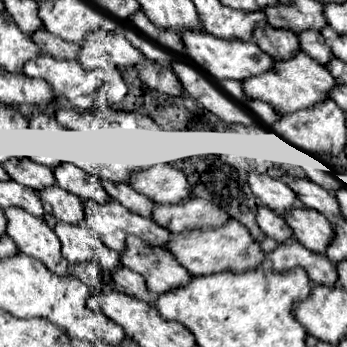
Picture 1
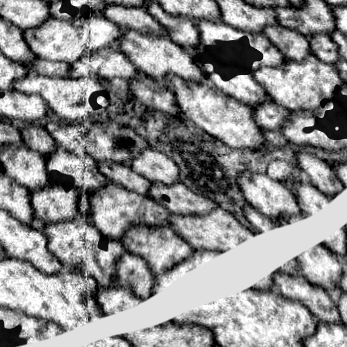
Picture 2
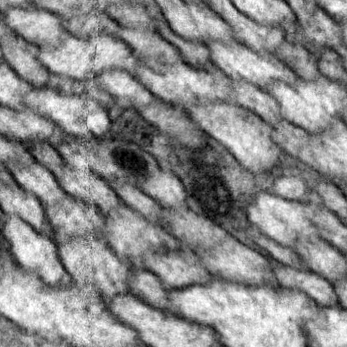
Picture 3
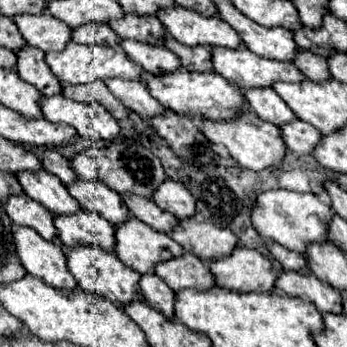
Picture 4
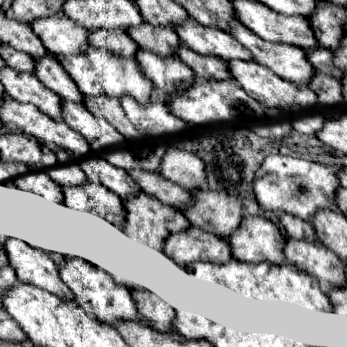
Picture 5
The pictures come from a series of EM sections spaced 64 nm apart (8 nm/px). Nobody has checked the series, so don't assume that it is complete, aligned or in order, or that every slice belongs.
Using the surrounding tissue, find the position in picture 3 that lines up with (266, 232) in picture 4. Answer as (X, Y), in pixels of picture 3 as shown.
(265, 235)

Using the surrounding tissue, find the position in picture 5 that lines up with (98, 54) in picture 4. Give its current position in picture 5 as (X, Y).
(108, 58)

